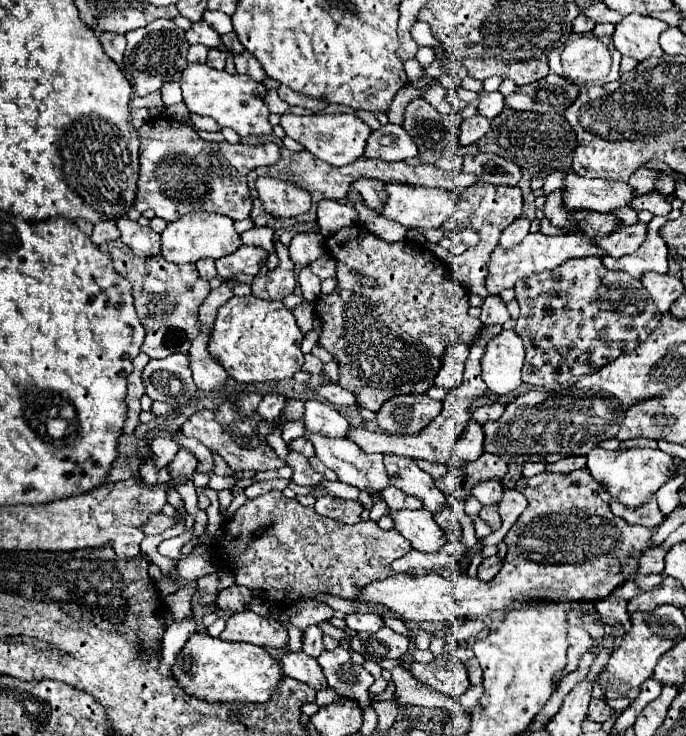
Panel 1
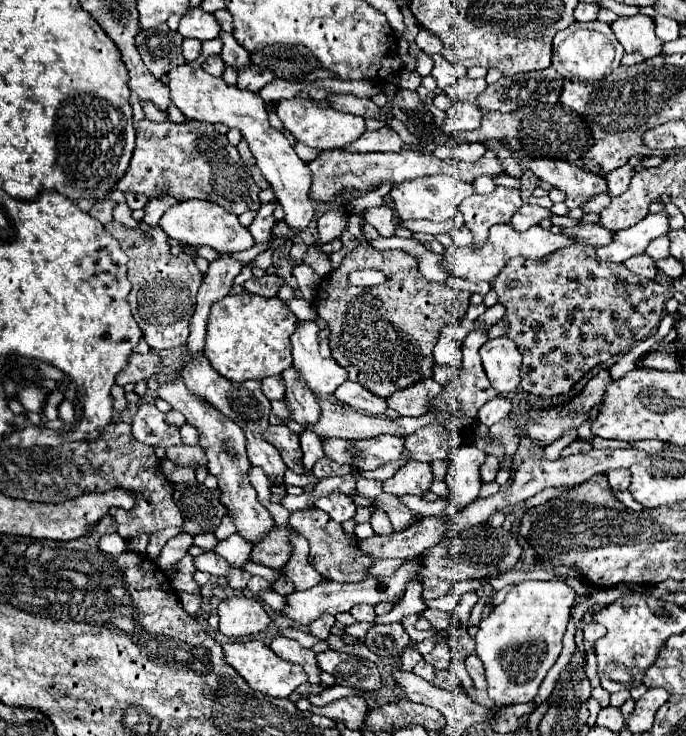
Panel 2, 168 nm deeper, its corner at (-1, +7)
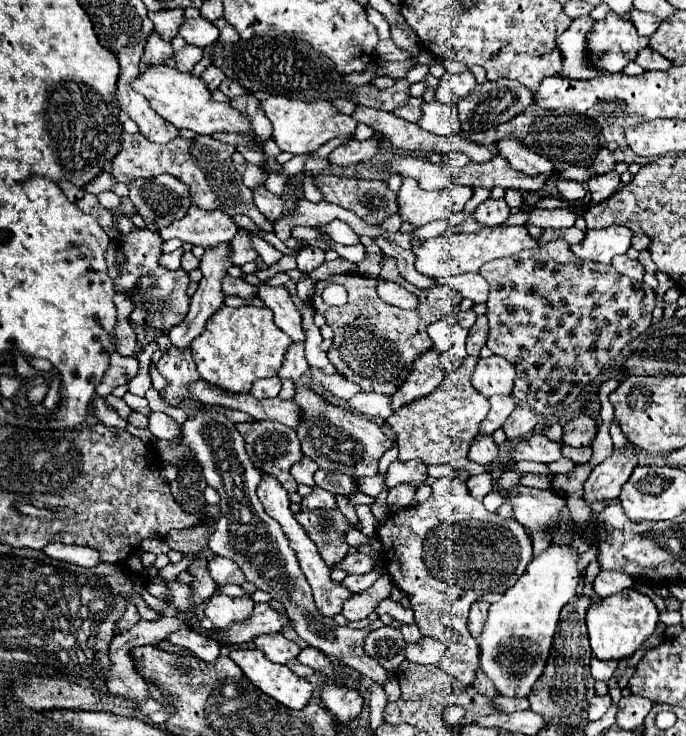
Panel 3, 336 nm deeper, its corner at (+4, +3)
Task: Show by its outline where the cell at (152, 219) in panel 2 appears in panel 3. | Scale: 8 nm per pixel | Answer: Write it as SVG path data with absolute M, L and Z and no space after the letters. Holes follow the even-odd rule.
M169 174L131 182L129 198L143 216L149 230L169 226L173 220L179 220L191 206L189 188Z

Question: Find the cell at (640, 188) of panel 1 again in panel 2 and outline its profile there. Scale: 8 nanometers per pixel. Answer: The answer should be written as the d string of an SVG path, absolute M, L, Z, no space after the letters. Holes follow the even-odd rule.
M630 164L622 166L622 168L616 168L612 174L606 176L608 180L608 194L610 196L618 196L618 194L624 194L628 188L630 188L630 182L634 178L634 168Z

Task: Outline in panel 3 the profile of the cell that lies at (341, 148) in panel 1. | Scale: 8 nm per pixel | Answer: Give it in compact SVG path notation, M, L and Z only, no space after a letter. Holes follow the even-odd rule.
M271 96L263 100L259 106L273 124L275 144L283 152L291 152L291 154L311 154L331 138L337 138L343 134L355 134L355 128L357 128L357 120L341 114L331 102L325 102L325 100L303 102L303 100L291 100L285 96Z

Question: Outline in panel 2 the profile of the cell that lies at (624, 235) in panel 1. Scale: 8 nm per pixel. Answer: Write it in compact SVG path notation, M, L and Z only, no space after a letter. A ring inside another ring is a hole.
M580 222L580 224L572 226L572 228L564 228L562 232L564 232L566 236L578 238L578 240L582 240L584 244L594 246L594 248L606 246L606 244L610 244L612 238L614 238L614 232L604 230L604 226L598 226L598 224L584 224L584 222Z

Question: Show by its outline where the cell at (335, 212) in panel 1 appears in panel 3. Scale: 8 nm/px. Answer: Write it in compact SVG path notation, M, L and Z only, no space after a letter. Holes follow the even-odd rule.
M301 248L297 254L297 268L301 272L311 272L325 262L325 252L319 248Z

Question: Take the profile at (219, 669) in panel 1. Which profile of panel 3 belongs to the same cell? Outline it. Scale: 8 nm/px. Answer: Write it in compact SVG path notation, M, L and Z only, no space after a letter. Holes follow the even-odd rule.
M233 650L229 654L233 662L245 672L245 676L267 696L275 698L283 706L301 710L309 704L313 686L307 678L293 674L285 664L275 664L261 654L261 650Z

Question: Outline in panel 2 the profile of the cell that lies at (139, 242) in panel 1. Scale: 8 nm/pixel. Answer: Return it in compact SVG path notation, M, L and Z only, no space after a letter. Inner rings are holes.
M116 204L116 208L114 208L114 220L120 222L120 224L124 224L126 228L138 226L138 222L132 218L132 210L128 208L128 204Z

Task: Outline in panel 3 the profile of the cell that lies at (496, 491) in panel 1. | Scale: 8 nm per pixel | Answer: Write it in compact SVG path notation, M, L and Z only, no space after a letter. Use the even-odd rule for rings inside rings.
M477 434L473 438L473 444L469 446L469 460L477 464L491 464L497 460L497 444L493 442L493 436Z

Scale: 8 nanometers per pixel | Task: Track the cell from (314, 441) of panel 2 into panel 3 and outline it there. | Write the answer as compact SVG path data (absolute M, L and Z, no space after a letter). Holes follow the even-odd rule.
M303 458L301 462L297 462L297 464L293 464L293 468L291 468L291 474L293 474L293 478L299 482L299 484L307 484L307 486L313 486L315 482L313 482L313 474L319 470L319 466L313 462L313 460L309 460L309 458Z

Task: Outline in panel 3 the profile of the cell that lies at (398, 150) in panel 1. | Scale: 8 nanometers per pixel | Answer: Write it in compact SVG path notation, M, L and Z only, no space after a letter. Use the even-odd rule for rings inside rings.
M351 138L349 142L337 146L331 154L329 154L329 162L335 164L335 166L351 166L351 164L357 164L357 162L363 162L363 160L371 160L379 150L379 142L369 138L369 140L355 140Z

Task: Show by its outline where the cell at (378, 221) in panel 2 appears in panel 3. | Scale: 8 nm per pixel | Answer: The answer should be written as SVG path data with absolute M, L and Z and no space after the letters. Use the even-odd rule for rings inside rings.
M377 238L375 242L377 242L377 246L379 246L387 256L393 256L393 258L397 260L397 270L399 270L399 274L401 274L407 282L411 282L413 286L417 286L417 288L421 288L421 290L435 286L435 280L433 280L433 278L421 276L421 274L415 270L415 256L411 254L411 250L403 250L403 248L399 248L397 244L387 242L387 240L383 240L383 238Z

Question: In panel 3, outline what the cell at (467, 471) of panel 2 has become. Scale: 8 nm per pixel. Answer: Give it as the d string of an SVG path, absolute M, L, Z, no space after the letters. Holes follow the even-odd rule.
M455 476L435 480L435 490L423 504L391 512L379 524L377 540L381 542L381 558L385 562L387 574L391 576L393 584L407 594L421 634L441 640L447 648L443 656L445 660L439 664L441 670L461 684L471 686L479 670L479 640L475 640L467 628L469 608L483 594L509 590L525 572L533 558L527 530L511 518L501 518L495 512L487 512L485 506L469 494L465 482Z

